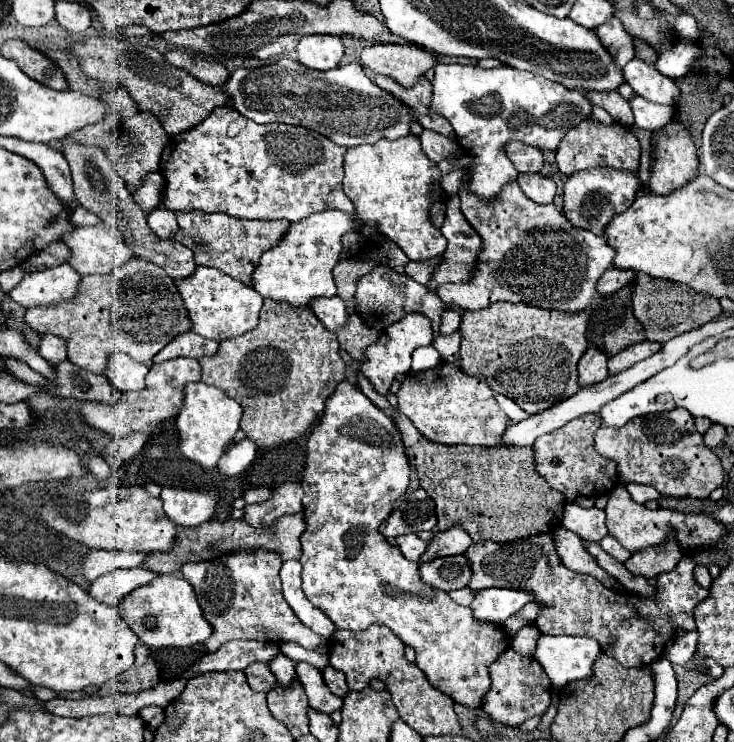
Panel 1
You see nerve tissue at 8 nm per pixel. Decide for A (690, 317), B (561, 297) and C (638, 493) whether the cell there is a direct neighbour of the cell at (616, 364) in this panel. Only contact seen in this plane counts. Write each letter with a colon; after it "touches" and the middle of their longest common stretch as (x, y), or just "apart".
A: touches (654, 341)
B: apart
C: apart

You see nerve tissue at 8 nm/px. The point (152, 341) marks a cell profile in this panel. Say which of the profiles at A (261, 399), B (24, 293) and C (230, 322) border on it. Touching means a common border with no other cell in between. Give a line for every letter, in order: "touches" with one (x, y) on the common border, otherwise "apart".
A: apart
B: touches (58, 301)
C: touches (183, 304)

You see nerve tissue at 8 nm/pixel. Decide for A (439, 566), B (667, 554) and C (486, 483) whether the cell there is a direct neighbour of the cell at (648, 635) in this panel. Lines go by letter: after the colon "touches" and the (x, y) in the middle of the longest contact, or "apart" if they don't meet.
A: touches (471, 567)
B: touches (672, 569)
C: touches (514, 539)

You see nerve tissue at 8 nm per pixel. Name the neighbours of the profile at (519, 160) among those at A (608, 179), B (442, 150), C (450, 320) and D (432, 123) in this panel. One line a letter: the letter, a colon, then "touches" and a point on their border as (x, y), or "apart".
A: apart
B: apart
C: apart
D: apart

